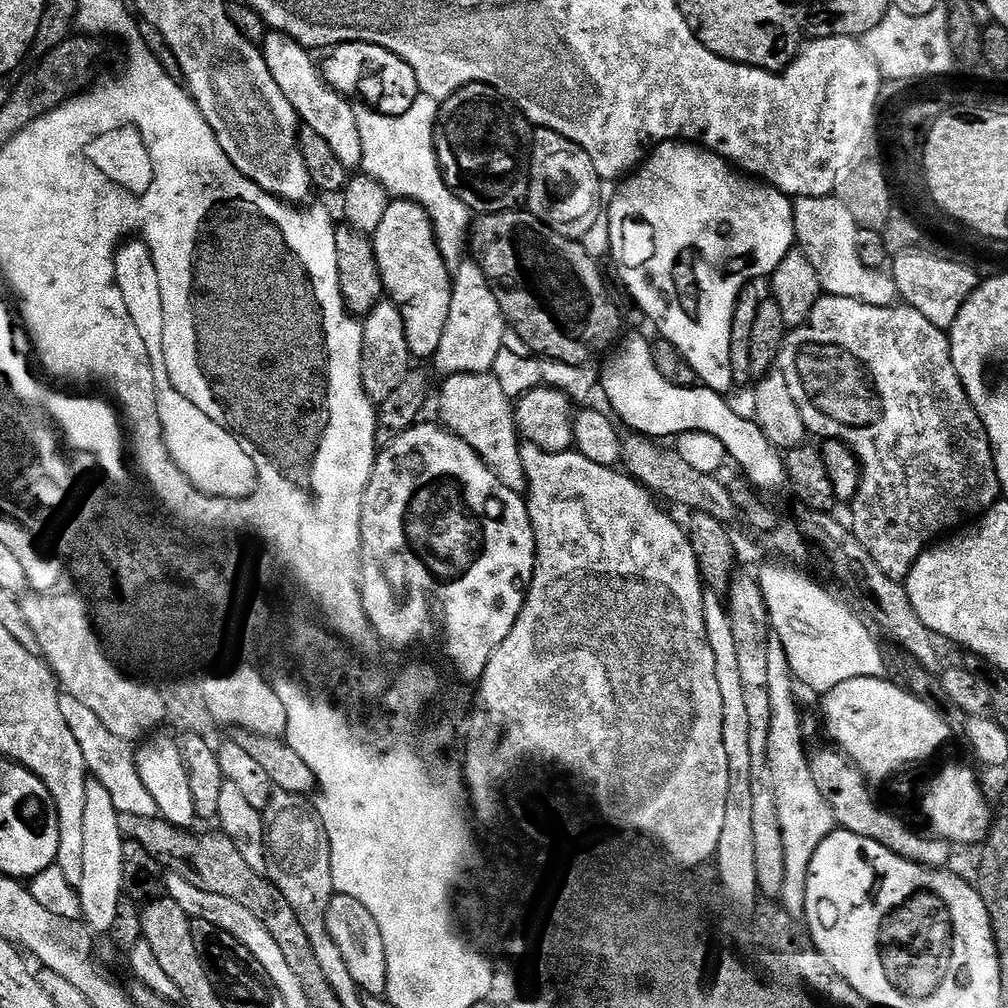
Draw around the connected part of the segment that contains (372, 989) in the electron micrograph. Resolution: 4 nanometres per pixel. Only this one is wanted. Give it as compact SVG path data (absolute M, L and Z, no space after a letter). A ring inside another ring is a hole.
M336 894L328 907L326 926L361 993L383 997L388 991L386 946L382 942L382 930L378 930L378 922L374 922L374 914L370 914L358 898Z

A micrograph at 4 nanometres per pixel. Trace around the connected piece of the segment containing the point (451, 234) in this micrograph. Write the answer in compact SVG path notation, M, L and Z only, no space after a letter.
M424 93L417 96L414 105L404 115L382 115L362 104L356 108L361 138L361 169L376 179L391 197L414 199L427 210L431 218L439 250L450 266L459 266L468 258L468 239L474 222L470 208L448 186L437 157L435 135L440 104Z

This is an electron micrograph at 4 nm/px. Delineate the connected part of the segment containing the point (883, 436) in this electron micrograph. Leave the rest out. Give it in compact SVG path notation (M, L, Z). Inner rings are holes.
M827 294L821 295L814 304L808 320L800 328L791 329L784 338L778 359L778 372L783 377L783 387L788 388L787 394L793 401L813 404L822 415L820 417L804 416L805 426L809 433L817 432L820 438L828 437L842 440L851 448L862 469L860 486L851 497L852 522L850 529L861 546L874 558L874 562L882 568L890 579L903 581L915 562L933 542L939 541L943 532L951 533L959 529L963 520L979 517L992 507L1001 495L1000 479L996 473L996 457L992 451L992 443L980 415L974 406L968 392L958 378L958 370L952 361L952 342L945 329L934 326L930 318L926 318L920 311L903 302L893 307L872 306L863 304L853 297L838 297Z

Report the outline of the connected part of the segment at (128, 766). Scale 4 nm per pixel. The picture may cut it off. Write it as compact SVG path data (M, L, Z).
M63 693L59 700L59 706L62 709L62 716L65 718L66 724L70 726L71 732L78 738L89 773L108 790L118 812L128 816L157 817L159 808L154 797L146 790L145 784L141 780L133 745L105 729L98 716L74 695Z

